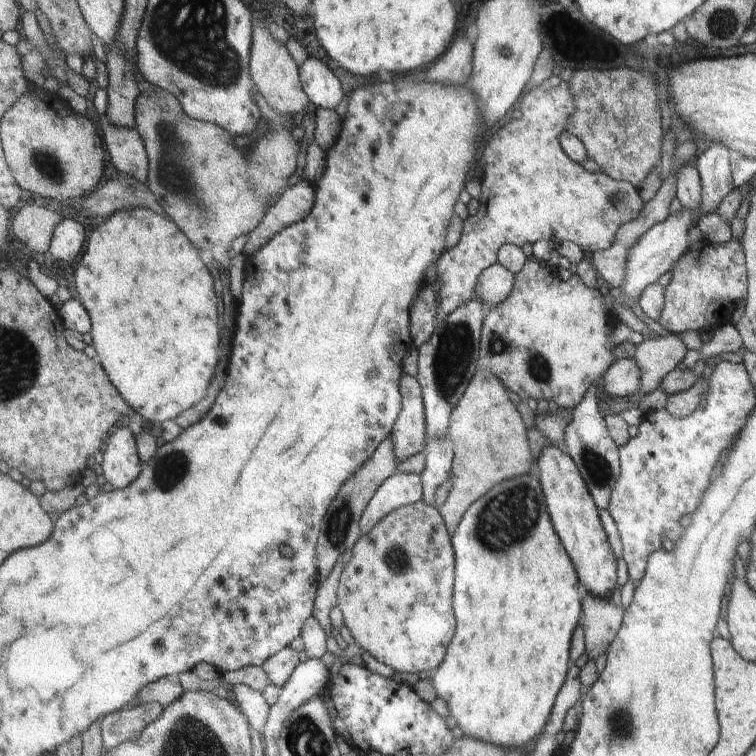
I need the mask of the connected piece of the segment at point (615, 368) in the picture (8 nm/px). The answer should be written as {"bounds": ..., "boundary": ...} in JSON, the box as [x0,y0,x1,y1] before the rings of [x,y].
{"bounds":[600,358,639,398],"boundary":[[[634,358],[619,359],[606,372],[600,384],[611,397],[623,398],[639,392],[639,367]]]}

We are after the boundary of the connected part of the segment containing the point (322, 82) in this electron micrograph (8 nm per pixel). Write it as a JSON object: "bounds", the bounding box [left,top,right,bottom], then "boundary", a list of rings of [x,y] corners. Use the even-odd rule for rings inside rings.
{"bounds":[299,57,345,108],"boundary":[[[307,57],[300,64],[299,72],[304,91],[317,108],[337,108],[345,98],[339,78],[319,58]]]}

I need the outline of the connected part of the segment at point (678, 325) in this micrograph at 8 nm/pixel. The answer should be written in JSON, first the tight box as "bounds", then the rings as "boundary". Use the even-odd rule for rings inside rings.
{"bounds":[657,237,746,335],"boundary":[[[735,237],[723,244],[689,243],[687,250],[672,266],[672,277],[659,289],[664,303],[657,322],[675,335],[685,330],[712,331],[731,321],[736,302],[746,297],[744,254],[740,240]]]}

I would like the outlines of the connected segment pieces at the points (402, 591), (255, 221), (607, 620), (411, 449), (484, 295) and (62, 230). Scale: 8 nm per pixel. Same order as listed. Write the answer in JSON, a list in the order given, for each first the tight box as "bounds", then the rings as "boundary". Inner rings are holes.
[{"bounds":[337,501,458,673],"boundary":[[[423,501],[407,506],[402,506],[388,514],[367,536],[361,536],[356,545],[352,548],[354,552],[352,561],[348,567],[341,572],[337,590],[337,605],[343,611],[344,622],[357,645],[360,645],[373,658],[393,668],[395,672],[418,672],[432,673],[437,670],[446,659],[449,644],[455,638],[458,628],[458,620],[454,613],[454,588],[456,583],[456,554],[452,536],[440,510],[432,507]]]},{"bounds":[136,87,299,269],"boundary":[[[257,87],[252,90],[252,97],[260,108],[263,119],[266,120],[265,124],[259,124],[259,126],[265,128],[267,125],[267,130],[262,137],[259,137],[255,143],[247,148],[235,146],[235,144],[233,144],[233,135],[219,125],[191,117],[182,107],[182,102],[167,89],[158,88],[157,91],[152,93],[141,93],[138,96],[138,102],[136,104],[136,128],[143,137],[150,158],[150,172],[148,174],[147,182],[148,187],[153,191],[155,198],[159,201],[159,204],[161,204],[166,214],[191,239],[191,242],[198,249],[209,250],[214,260],[225,269],[229,267],[229,262],[231,262],[231,244],[233,244],[237,238],[241,238],[241,236],[245,236],[245,234],[248,235],[251,231],[254,231],[262,223],[262,220],[265,218],[270,208],[273,207],[269,204],[271,204],[273,200],[276,200],[275,203],[277,203],[278,200],[282,198],[283,193],[289,188],[289,176],[293,176],[293,174],[297,172],[297,166],[299,166],[299,164],[297,164],[297,162],[299,162],[299,156],[297,156],[297,154],[299,154],[299,141],[294,137],[293,129],[291,128],[291,122],[294,121],[292,116],[284,115],[282,112],[279,112],[279,109],[272,107],[268,103],[268,100],[259,92]]]},{"bounds":[581,591,624,660],"boundary":[[[584,591],[581,624],[586,636],[589,659],[595,660],[601,654],[608,654],[611,645],[624,623],[621,605],[615,606],[609,598],[598,597]]]},{"bounds":[391,372,426,461],"boundary":[[[404,372],[401,380],[402,412],[391,436],[399,461],[424,452],[426,448],[426,412],[418,379]]]},{"bounds":[476,265,515,311],"boundary":[[[501,265],[490,266],[479,276],[476,298],[484,302],[487,311],[501,304],[514,287],[515,275]]]},{"bounds":[50,218,87,262],"boundary":[[[73,218],[63,219],[54,230],[50,252],[57,260],[73,262],[83,252],[87,231],[81,222]]]}]

